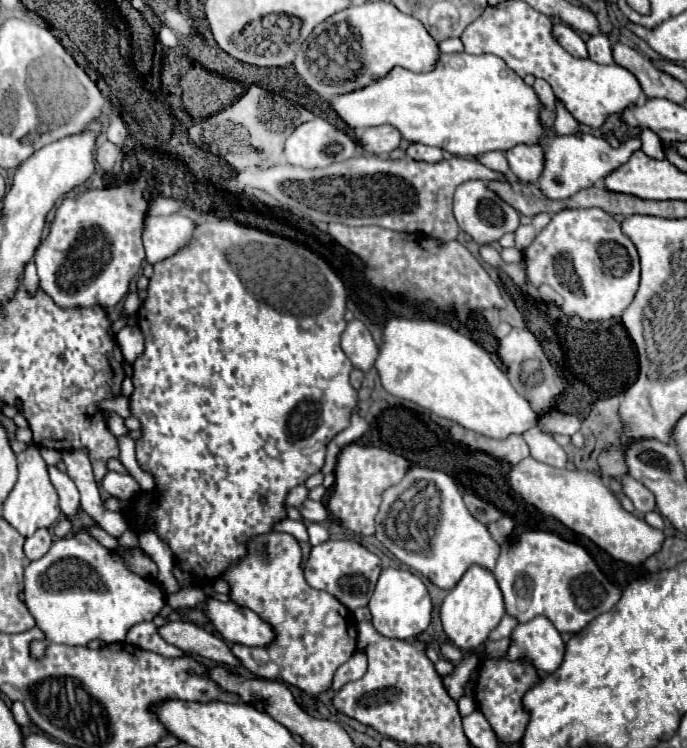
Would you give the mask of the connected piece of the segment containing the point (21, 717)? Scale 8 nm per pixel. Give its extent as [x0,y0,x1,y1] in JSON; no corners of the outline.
[10,702,30,726]

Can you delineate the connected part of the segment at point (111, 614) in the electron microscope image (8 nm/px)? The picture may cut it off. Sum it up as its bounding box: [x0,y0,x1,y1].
[24,530,166,646]

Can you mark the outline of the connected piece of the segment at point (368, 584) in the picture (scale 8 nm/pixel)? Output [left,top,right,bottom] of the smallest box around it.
[304,540,382,610]

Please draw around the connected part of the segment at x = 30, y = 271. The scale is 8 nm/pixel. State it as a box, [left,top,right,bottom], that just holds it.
[24,262,38,294]

